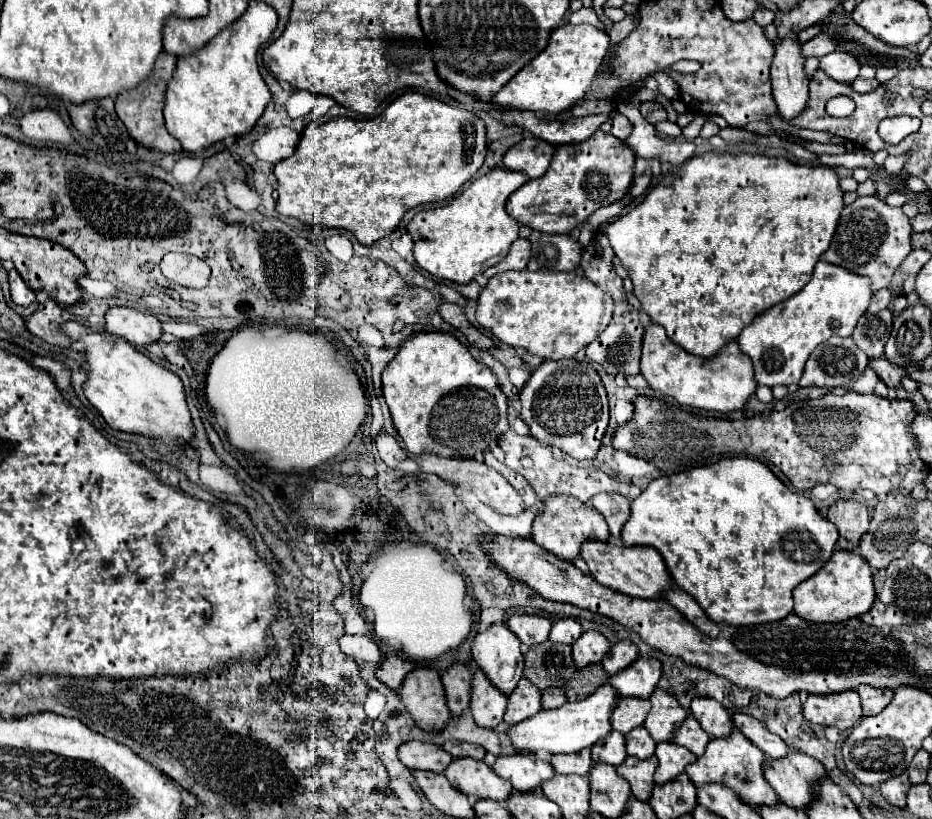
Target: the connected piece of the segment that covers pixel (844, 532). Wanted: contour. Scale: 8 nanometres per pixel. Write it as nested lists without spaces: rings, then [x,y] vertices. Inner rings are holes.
[[[837,500],[829,512],[827,520],[835,524],[839,530],[839,540],[837,548],[853,552],[859,544],[861,534],[867,532],[869,526],[869,508],[859,502],[849,502],[849,500]]]

